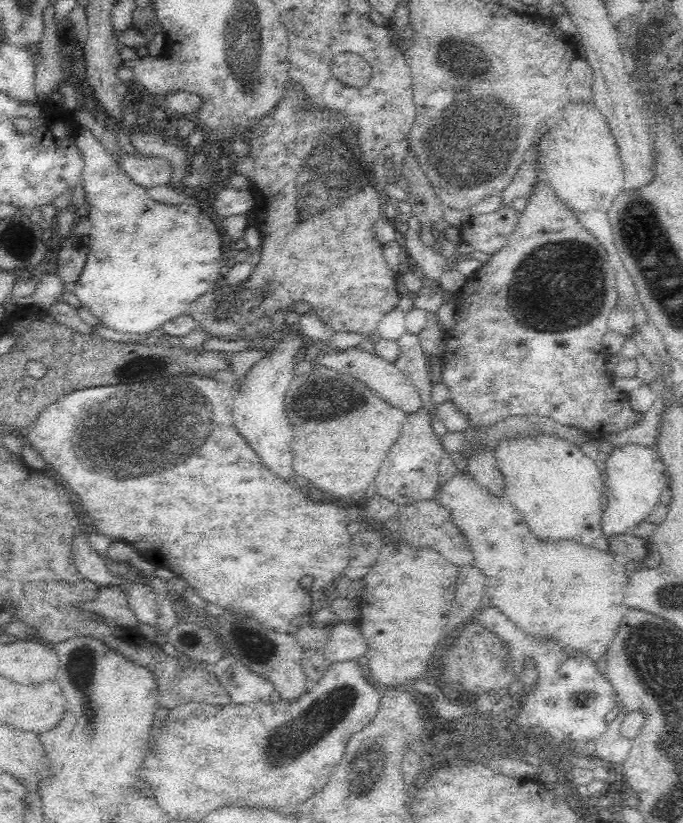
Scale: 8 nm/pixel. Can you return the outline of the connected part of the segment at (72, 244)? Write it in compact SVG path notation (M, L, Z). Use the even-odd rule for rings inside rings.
M72 234L62 240L62 249L57 258L57 276L62 283L76 283L86 264L90 237Z

